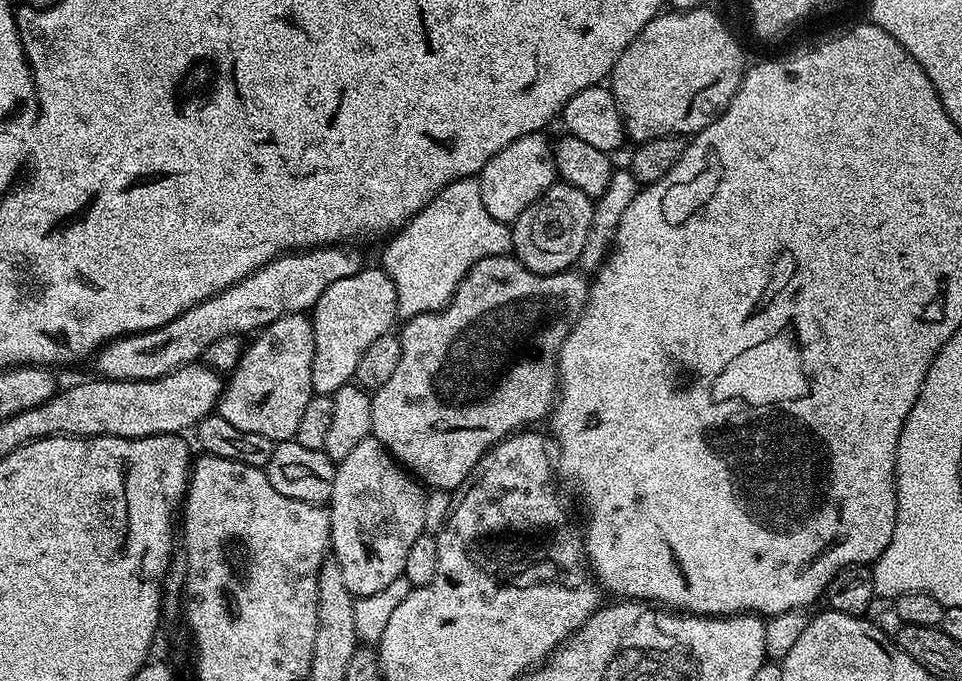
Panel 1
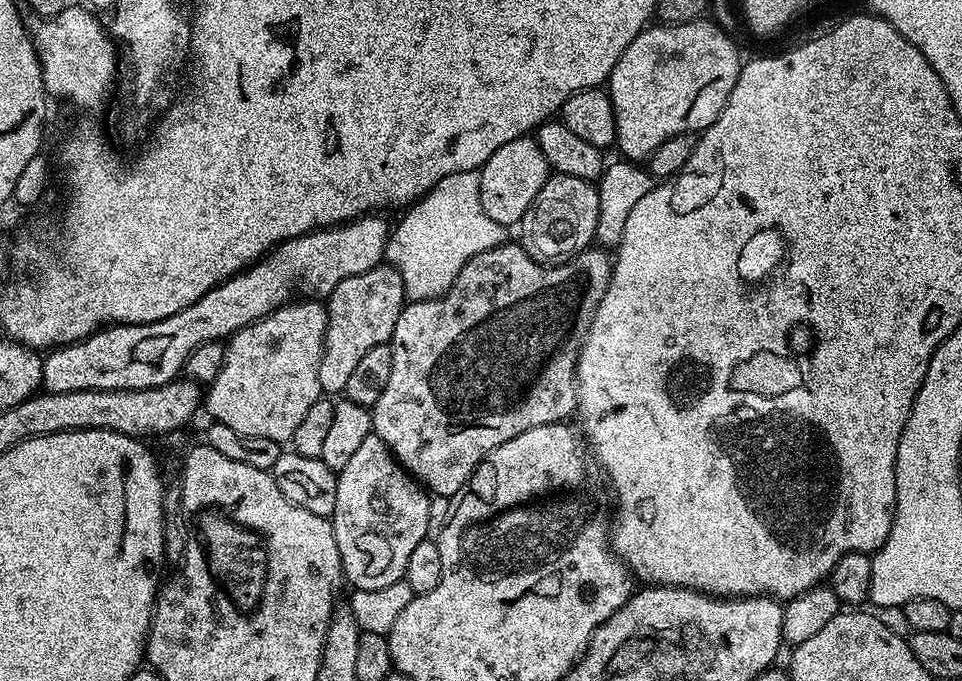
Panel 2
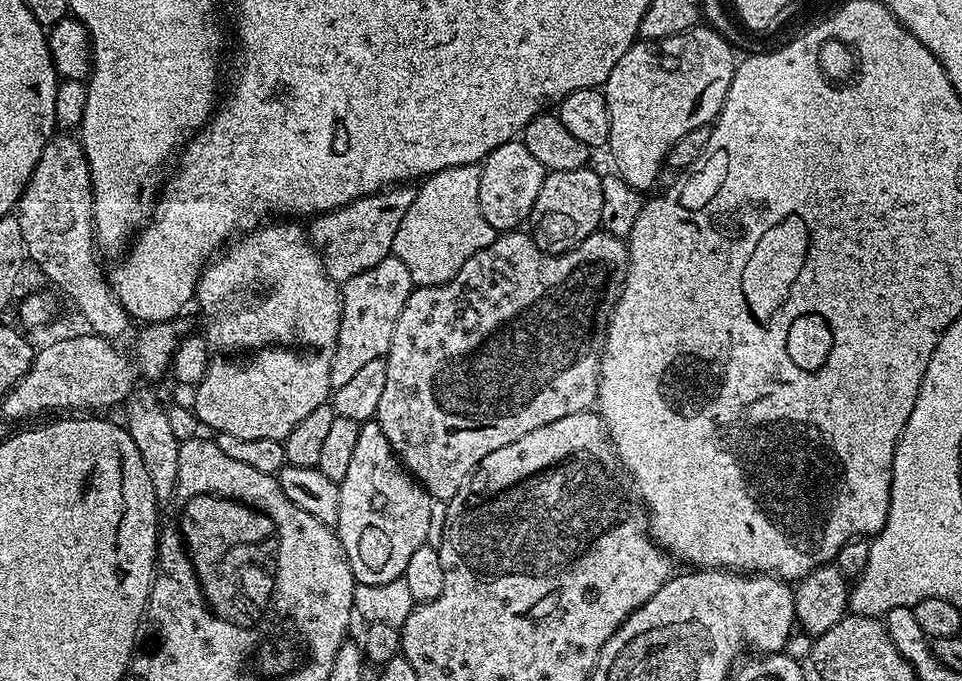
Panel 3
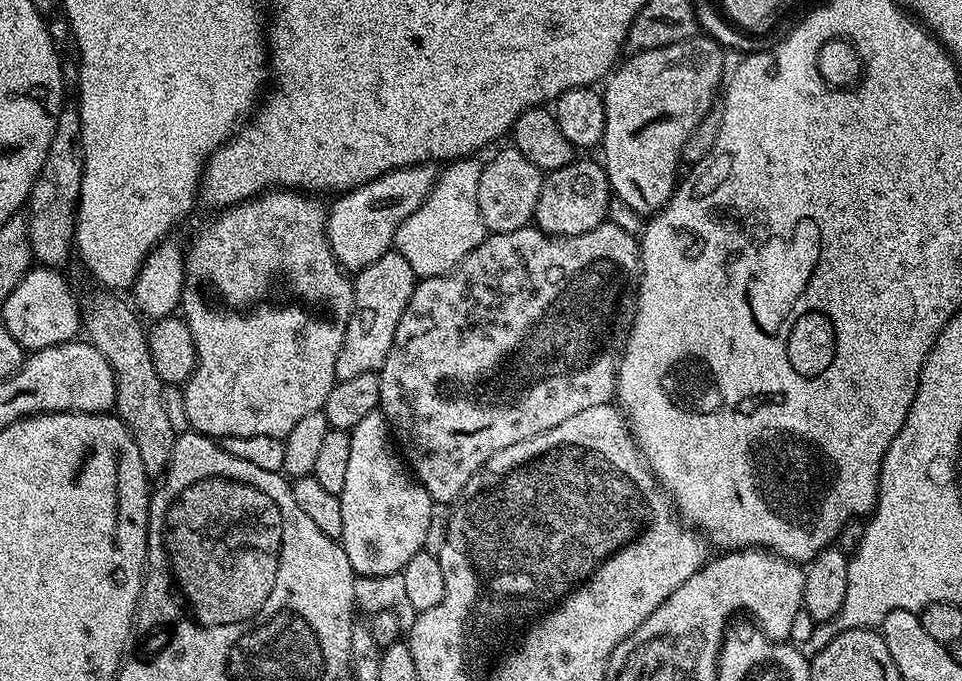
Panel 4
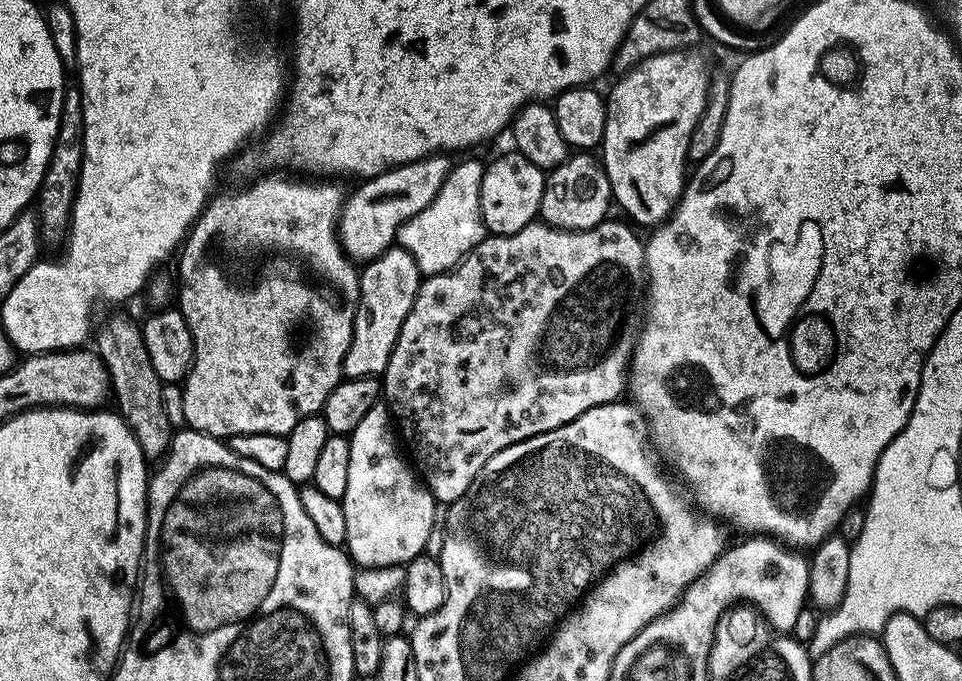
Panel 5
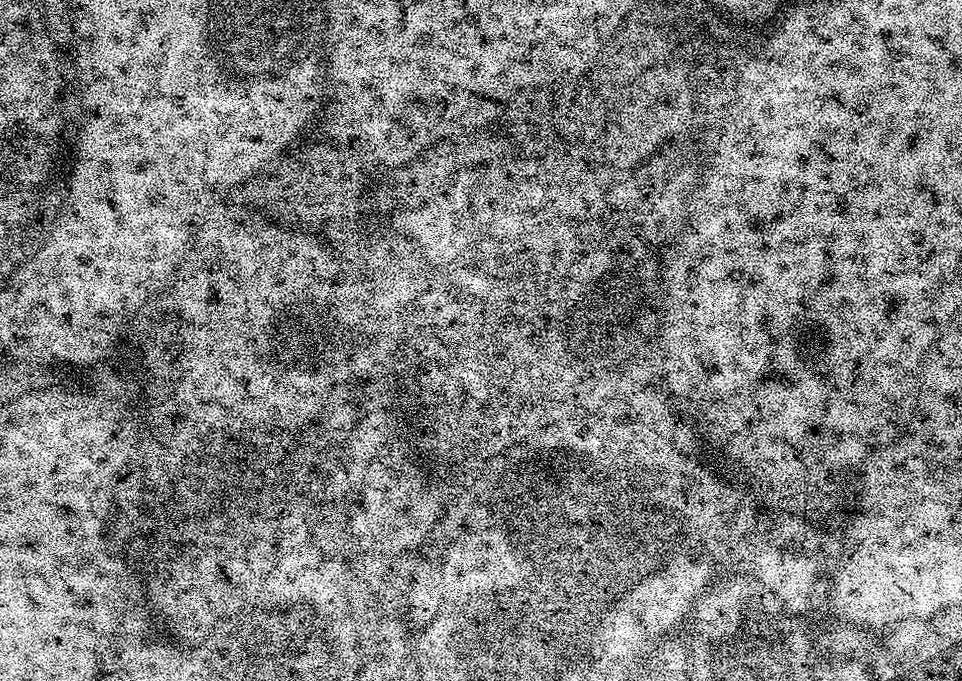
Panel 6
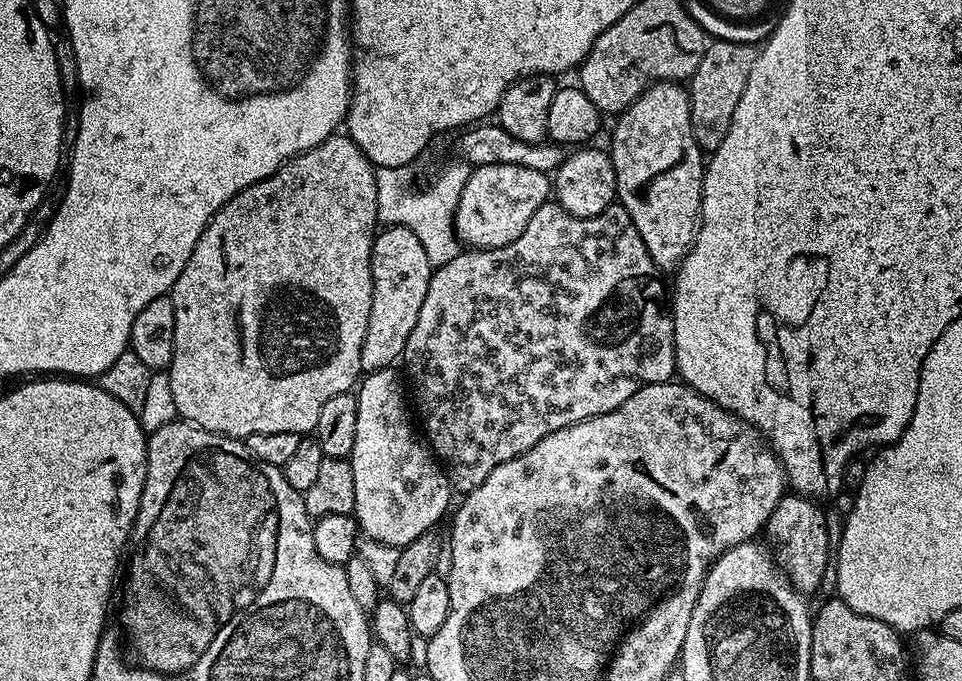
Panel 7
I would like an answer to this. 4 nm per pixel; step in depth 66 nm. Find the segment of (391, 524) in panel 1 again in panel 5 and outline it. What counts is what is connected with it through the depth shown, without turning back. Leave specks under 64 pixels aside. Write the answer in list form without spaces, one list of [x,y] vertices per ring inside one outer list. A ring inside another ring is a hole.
[[[378,402],[370,410],[366,410],[366,418],[354,426],[348,436],[350,446],[350,474],[346,474],[346,494],[342,501],[346,514],[346,551],[357,565],[363,568],[394,567],[406,565],[414,557],[421,555],[432,536],[432,527],[437,527],[437,500],[432,492],[422,483],[421,477],[414,471],[413,465],[400,457],[396,449],[398,436],[394,431],[394,420],[387,407]]]

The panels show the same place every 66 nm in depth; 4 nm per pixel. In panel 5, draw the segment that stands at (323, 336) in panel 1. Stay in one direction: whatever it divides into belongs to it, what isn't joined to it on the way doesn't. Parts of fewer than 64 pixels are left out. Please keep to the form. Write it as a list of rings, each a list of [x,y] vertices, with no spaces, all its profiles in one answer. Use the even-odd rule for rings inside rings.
[[[393,246],[381,256],[367,261],[360,272],[360,302],[356,306],[354,330],[350,350],[346,350],[344,376],[349,380],[358,378],[383,377],[390,362],[390,354],[398,342],[402,322],[414,306],[414,298],[422,283],[422,273],[418,262],[404,248]]]

